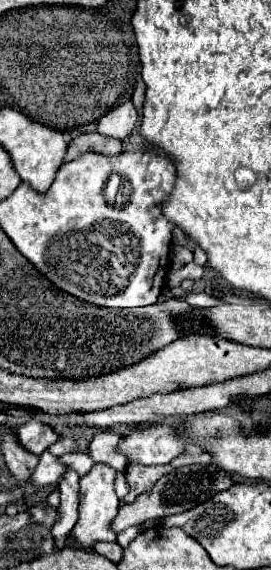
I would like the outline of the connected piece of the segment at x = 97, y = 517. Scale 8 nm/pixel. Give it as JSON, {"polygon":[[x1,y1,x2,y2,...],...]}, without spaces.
{"polygon":[[95,463,91,467,91,471,85,473,81,477,81,481,79,481,79,485,81,485,81,493,79,493,79,521,73,527,73,537,83,547,89,547,89,545,93,545,97,541,115,541,117,539,117,535,109,529,109,523,117,515,117,509,119,509,119,499,117,499,115,489,113,489,117,473,119,471,109,467,107,463]]}

